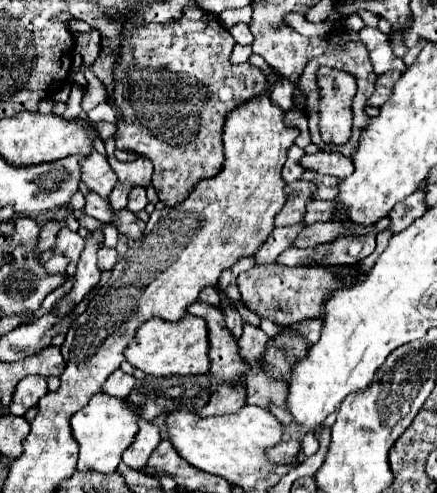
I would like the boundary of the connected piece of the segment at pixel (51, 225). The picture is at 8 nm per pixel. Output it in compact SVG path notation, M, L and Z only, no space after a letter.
M48 221L48 223L44 225L44 229L42 229L42 233L40 233L40 239L38 239L36 247L34 247L36 257L42 255L44 251L48 251L50 247L54 247L54 239L56 239L56 235L58 235L58 231L60 231L62 227L64 227L64 221Z

